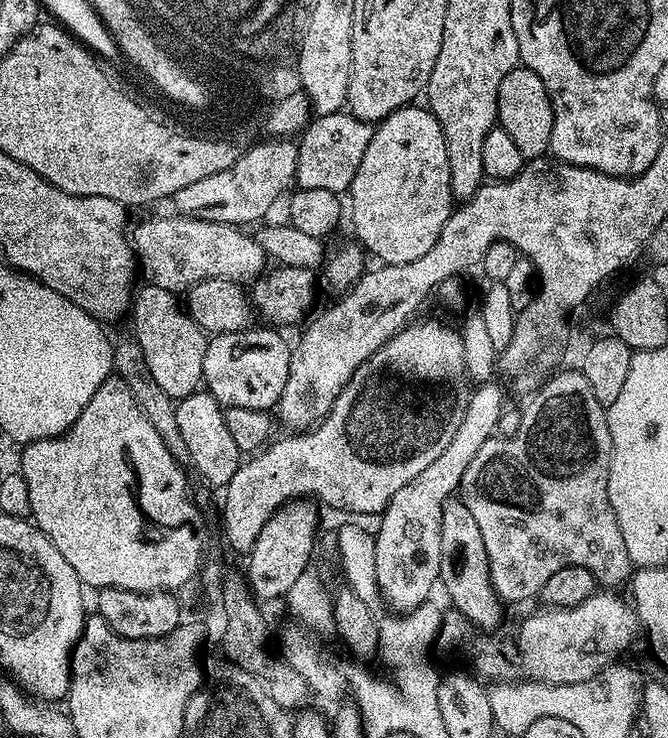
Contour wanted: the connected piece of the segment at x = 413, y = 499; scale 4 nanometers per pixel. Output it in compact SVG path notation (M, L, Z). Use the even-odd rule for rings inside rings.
M484 382L479 385L480 388L471 393L468 397L466 414L458 426L458 434L450 438L450 446L418 474L418 478L410 478L402 490L397 490L394 498L385 506L384 511L379 513L380 529L375 529L374 537L376 545L374 546L374 558L376 559L378 590L383 596L383 603L391 609L393 613L401 614L415 610L416 607L433 599L432 587L438 584L440 579L440 559L442 558L442 510L449 499L457 495L462 478L466 474L466 466L470 466L474 454L482 450L486 441L493 439L497 435L496 427L499 418L506 409L504 403L504 392L496 385L496 382Z

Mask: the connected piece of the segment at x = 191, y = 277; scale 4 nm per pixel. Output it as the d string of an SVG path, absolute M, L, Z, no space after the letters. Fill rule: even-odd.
M171 215L144 220L136 229L131 229L132 251L136 254L139 271L148 275L147 283L175 294L184 294L198 282L210 278L247 285L265 275L269 259L251 231L226 222Z

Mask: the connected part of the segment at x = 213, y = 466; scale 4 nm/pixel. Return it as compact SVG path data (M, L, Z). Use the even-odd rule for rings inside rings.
M197 390L176 405L178 431L186 442L186 451L190 453L187 463L210 487L224 489L234 478L234 470L242 463L242 453L230 435L230 426L226 426L224 408L206 390Z

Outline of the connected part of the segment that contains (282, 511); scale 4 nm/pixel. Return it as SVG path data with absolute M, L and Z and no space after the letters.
M313 499L291 500L280 507L270 521L262 526L261 533L248 553L248 572L245 577L248 587L259 601L285 597L294 582L309 569L318 528L317 509L319 510L319 507Z

